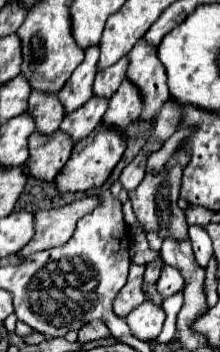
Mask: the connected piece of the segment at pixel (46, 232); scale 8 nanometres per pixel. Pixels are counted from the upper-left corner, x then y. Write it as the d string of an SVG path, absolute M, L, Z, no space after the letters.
M83 196L81 200L75 200L71 204L59 206L59 208L49 208L49 210L39 210L35 214L35 236L31 242L19 252L19 256L29 256L39 250L63 246L75 232L77 220L89 214L93 208L101 204L99 196Z

